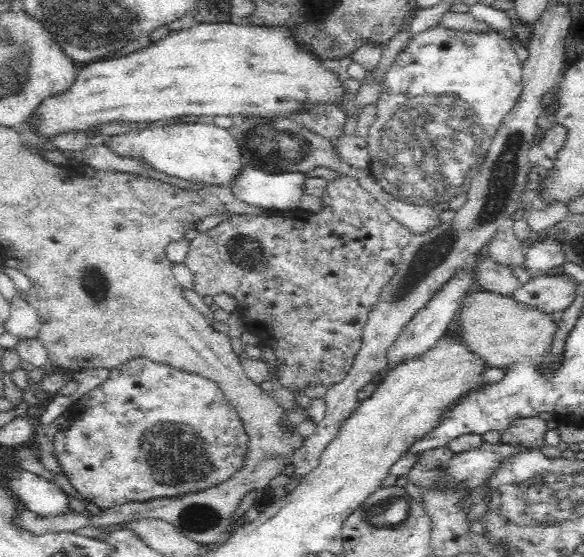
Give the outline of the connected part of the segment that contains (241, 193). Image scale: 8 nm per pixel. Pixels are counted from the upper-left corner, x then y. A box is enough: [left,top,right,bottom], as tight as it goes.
[230,166,305,211]

